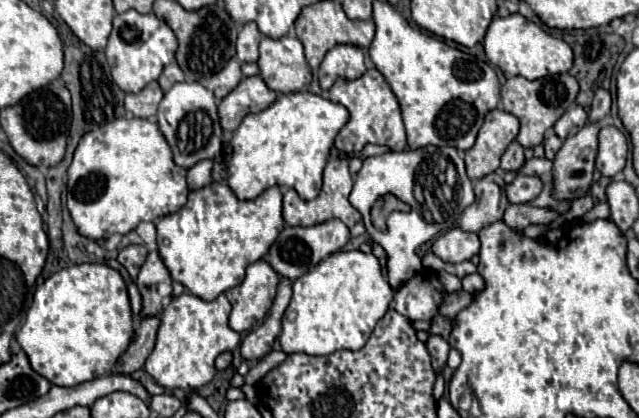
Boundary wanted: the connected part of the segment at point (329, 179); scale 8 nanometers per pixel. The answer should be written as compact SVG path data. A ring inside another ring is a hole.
M341 156L329 158L327 166L325 166L325 176L323 176L323 188L315 200L301 200L293 188L285 190L285 194L283 194L283 218L289 226L315 226L315 224L321 224L325 220L339 218L349 228L353 228L357 222L361 222L361 214L349 202L351 188L353 188L353 178L349 174L349 160L341 158Z

